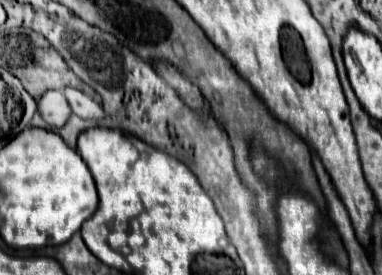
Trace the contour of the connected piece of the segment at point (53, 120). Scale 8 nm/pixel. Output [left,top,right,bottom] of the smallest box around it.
[38,91,72,127]

